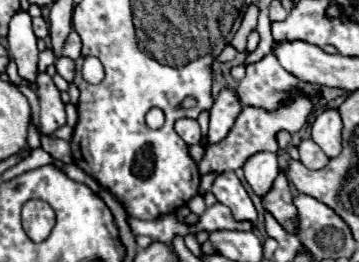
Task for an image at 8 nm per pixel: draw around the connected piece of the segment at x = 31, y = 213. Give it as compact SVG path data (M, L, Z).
M30 199L30 201L24 203L24 207L22 207L22 227L32 241L36 241L36 243L44 241L50 235L54 223L56 223L54 209L46 201Z

